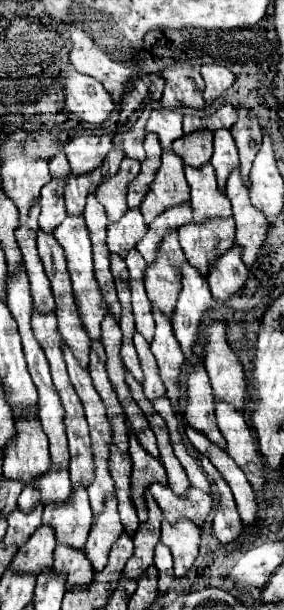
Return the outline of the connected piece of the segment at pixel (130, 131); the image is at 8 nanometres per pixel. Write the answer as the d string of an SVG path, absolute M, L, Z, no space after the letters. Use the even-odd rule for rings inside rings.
M143 110L139 120L131 128L125 128L123 132L113 136L113 146L121 148L125 158L135 158L135 160L143 162L143 158L145 158L143 140L145 140L145 124L147 124L147 120L149 120L149 110Z

